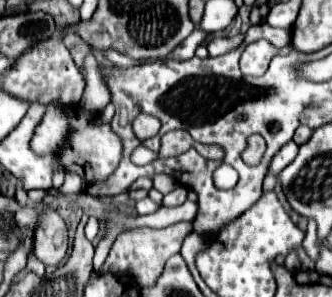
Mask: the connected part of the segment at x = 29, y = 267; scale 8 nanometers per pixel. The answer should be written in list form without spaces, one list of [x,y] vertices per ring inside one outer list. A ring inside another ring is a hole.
[[[33,250],[28,256],[26,268],[20,273],[20,278],[30,272],[39,275],[39,277],[46,275],[45,265],[35,257]]]

